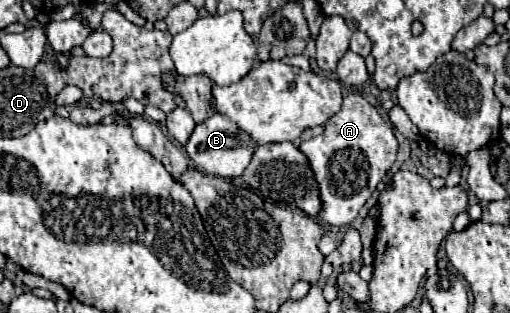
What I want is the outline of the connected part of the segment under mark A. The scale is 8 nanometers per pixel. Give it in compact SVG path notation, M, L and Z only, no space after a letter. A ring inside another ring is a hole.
M348 93L342 109L324 123L324 133L300 143L300 151L308 157L314 177L320 185L322 213L320 219L342 227L356 219L360 207L376 191L378 183L386 177L396 161L398 139L394 127L382 119L372 103L360 93Z

